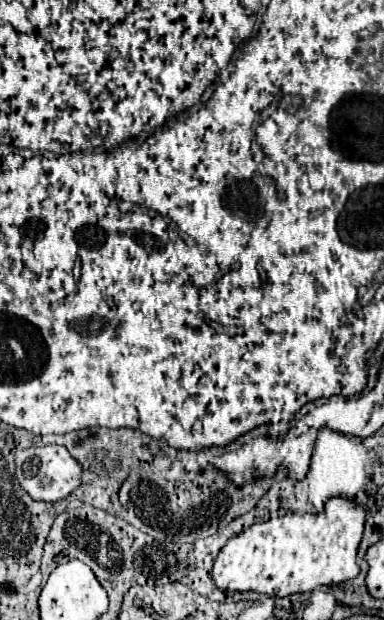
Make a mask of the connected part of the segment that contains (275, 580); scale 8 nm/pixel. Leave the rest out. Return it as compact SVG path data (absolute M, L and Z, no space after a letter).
M332 498L326 502L322 514L286 514L280 518L270 518L266 522L252 524L248 530L230 538L226 546L214 560L212 580L220 590L228 592L260 592L268 596L290 596L296 592L310 592L318 586L340 584L350 578L356 578L360 568L356 566L356 552L364 532L364 510L350 500Z

